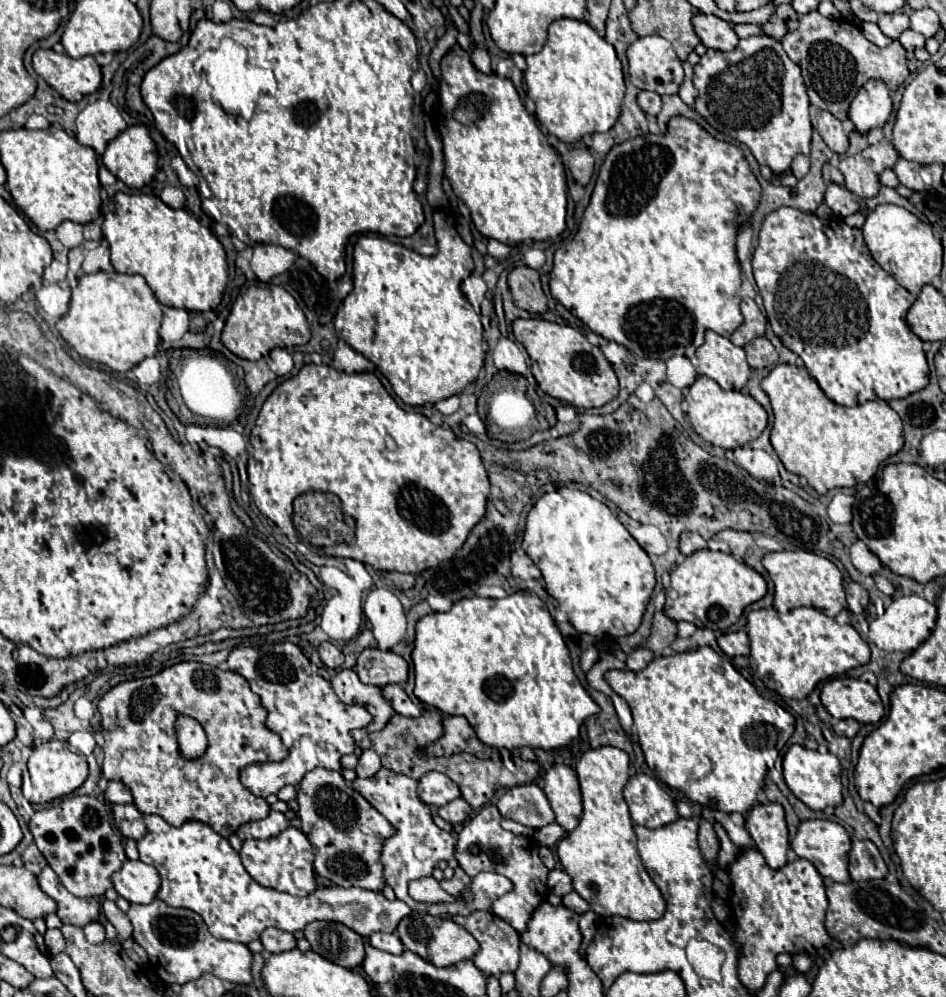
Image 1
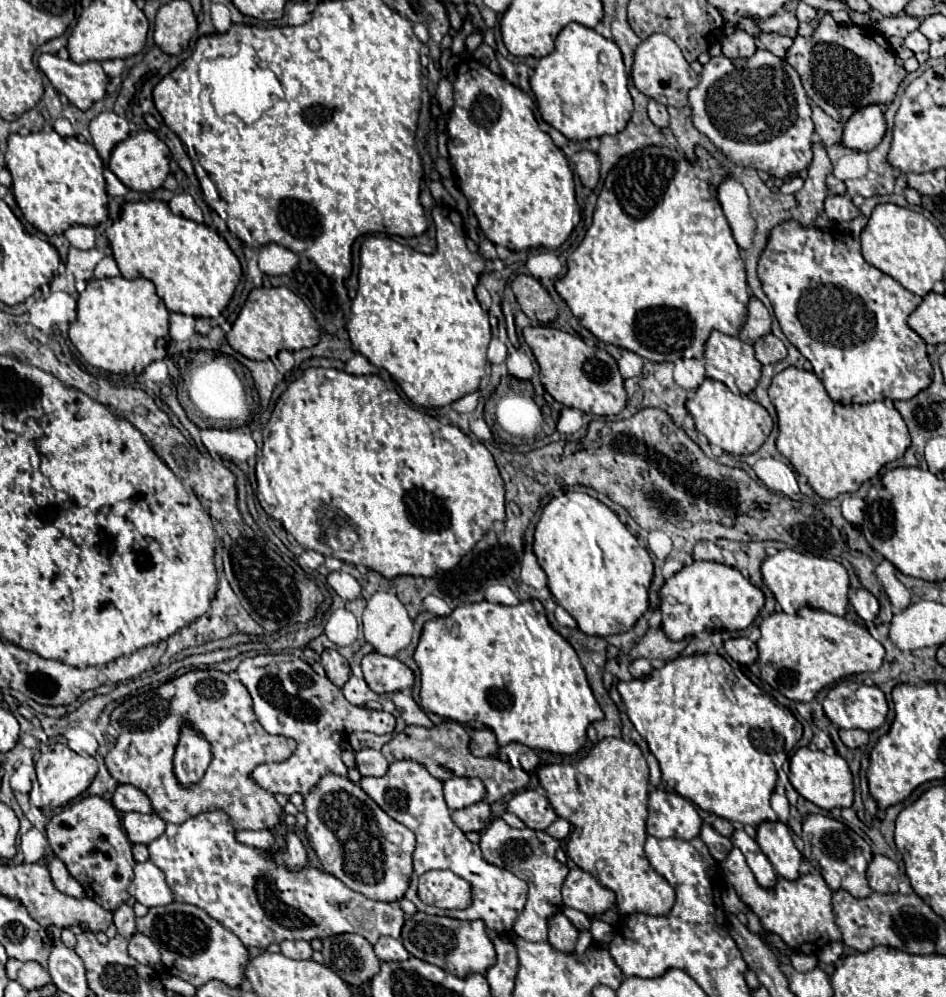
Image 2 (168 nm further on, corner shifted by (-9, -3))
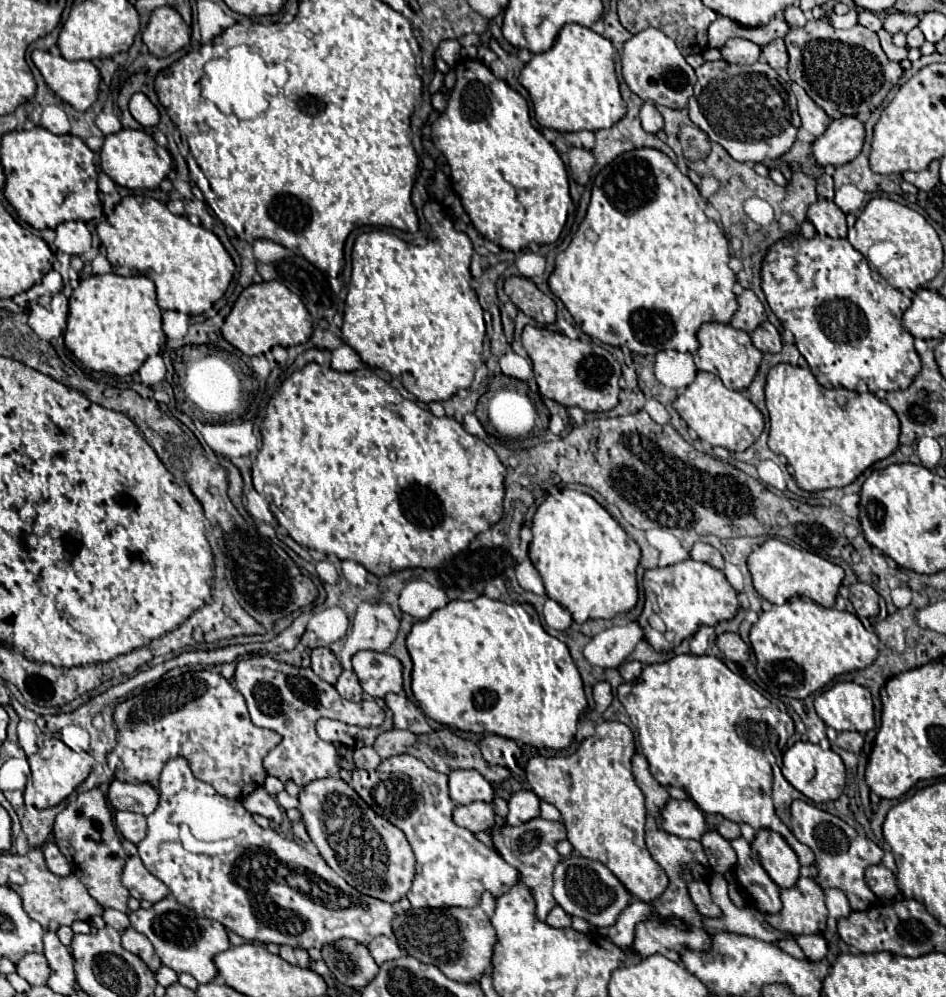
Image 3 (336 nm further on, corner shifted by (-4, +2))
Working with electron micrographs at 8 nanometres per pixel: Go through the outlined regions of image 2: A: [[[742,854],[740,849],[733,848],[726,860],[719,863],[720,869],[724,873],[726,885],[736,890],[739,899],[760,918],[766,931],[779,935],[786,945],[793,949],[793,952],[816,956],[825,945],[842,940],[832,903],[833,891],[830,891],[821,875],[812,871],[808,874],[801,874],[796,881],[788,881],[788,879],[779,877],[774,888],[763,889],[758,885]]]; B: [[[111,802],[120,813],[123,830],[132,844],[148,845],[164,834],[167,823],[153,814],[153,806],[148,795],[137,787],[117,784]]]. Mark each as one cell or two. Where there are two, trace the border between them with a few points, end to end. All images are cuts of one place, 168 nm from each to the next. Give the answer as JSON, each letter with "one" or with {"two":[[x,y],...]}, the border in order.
{"A":"one","B":{"two":[[152,814],[128,811],[120,815]]}}

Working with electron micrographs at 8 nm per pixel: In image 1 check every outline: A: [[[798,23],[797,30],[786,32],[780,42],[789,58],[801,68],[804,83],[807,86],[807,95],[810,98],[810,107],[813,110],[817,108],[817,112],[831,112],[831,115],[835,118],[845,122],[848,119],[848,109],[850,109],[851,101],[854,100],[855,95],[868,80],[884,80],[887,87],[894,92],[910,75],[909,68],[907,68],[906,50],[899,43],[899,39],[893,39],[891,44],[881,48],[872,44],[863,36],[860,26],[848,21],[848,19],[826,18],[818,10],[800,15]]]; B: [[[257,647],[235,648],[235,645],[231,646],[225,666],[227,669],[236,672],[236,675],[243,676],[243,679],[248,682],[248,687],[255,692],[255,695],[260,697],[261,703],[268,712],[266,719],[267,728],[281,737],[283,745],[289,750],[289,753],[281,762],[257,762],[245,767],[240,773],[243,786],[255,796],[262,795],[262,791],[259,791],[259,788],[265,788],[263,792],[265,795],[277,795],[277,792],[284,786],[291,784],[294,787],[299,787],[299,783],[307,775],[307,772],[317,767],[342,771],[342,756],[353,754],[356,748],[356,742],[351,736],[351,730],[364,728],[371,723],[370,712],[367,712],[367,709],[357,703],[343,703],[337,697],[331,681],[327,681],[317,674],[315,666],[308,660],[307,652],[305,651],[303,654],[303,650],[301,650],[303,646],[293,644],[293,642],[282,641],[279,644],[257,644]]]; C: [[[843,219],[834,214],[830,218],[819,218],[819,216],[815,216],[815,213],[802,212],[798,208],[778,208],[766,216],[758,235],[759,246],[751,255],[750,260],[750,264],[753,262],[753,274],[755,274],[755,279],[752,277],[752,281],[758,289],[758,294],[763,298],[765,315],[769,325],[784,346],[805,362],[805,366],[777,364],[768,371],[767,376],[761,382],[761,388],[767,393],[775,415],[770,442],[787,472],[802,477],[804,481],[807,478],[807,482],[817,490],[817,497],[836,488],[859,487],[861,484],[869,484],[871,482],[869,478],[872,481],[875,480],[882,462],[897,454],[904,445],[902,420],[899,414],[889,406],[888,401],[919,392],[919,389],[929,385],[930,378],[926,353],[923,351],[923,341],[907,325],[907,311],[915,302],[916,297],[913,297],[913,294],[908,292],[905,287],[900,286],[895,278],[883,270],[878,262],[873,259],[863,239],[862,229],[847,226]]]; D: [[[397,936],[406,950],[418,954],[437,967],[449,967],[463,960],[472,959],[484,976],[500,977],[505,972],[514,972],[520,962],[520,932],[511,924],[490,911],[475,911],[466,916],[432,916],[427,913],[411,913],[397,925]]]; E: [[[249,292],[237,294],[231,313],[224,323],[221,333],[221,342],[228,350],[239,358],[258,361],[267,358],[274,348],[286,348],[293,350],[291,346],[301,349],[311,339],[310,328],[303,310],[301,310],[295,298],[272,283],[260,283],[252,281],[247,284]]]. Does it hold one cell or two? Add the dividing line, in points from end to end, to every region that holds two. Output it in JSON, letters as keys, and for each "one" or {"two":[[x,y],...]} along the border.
{"A":"one","B":"one","C":{"two":[[804,366],[820,389],[836,403],[852,406],[870,399],[887,401]]},"D":{"two":[[442,916],[462,925],[478,943],[478,949],[472,958]]},"E":"one"}

